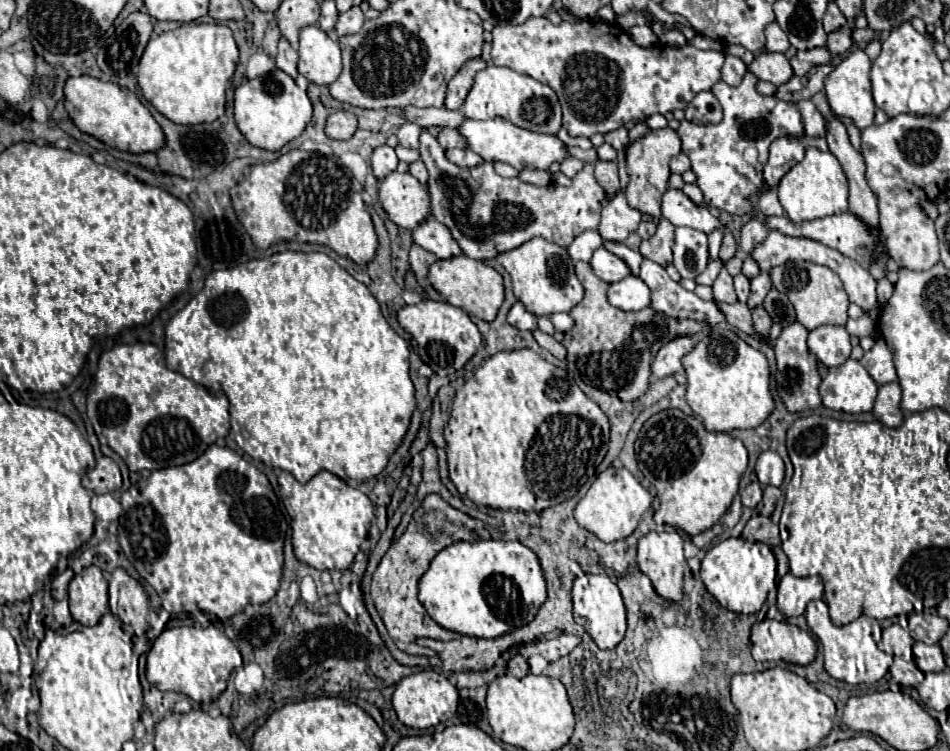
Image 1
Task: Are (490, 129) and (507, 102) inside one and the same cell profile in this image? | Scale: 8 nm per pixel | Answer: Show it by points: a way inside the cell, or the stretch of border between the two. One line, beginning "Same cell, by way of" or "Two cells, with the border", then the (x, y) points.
Two cells, with the border (466, 119), (485, 121), (501, 117), (525, 130), (557, 135)

